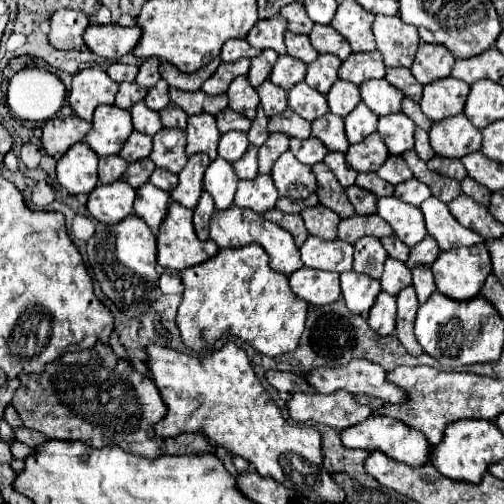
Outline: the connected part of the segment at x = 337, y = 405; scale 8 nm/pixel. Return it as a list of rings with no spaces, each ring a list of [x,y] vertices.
[[[336,391],[336,395],[320,393],[290,393],[288,413],[294,421],[316,421],[338,431],[352,427],[372,415],[372,409],[358,405],[348,391]]]

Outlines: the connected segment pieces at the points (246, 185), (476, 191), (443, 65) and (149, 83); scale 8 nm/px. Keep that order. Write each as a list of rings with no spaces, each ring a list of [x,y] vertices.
[[[258,175],[254,179],[238,183],[234,205],[248,207],[256,213],[266,213],[268,209],[274,209],[276,199],[278,199],[278,191],[274,187],[272,177],[270,175]]]
[[[466,177],[460,185],[462,185],[462,193],[466,193],[474,201],[478,201],[480,205],[486,205],[488,207],[488,203],[490,203],[490,191],[488,191],[488,187],[482,187],[480,183],[472,181],[470,177]]]
[[[422,41],[410,71],[422,85],[426,85],[426,83],[432,83],[436,79],[448,77],[454,61],[456,59],[452,57],[450,51],[446,51],[446,47]]]
[[[150,57],[146,59],[142,65],[140,65],[140,71],[136,75],[136,83],[140,83],[140,87],[154,87],[156,81],[160,79],[160,73],[158,73],[158,65],[160,61],[156,57]]]

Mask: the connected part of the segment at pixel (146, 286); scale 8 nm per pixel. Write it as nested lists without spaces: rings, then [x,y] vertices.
[[[130,215],[116,225],[98,223],[96,233],[86,243],[86,255],[102,293],[126,317],[140,317],[162,295],[156,273],[156,237],[138,215]]]

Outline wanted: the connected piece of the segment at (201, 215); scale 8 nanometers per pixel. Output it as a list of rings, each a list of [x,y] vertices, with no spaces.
[[[202,191],[202,195],[200,195],[200,201],[198,201],[198,205],[196,205],[196,209],[194,209],[194,227],[196,227],[196,233],[198,233],[198,237],[200,239],[208,239],[208,221],[210,221],[210,215],[214,213],[214,201],[212,201],[212,197],[206,193],[206,191]]]

